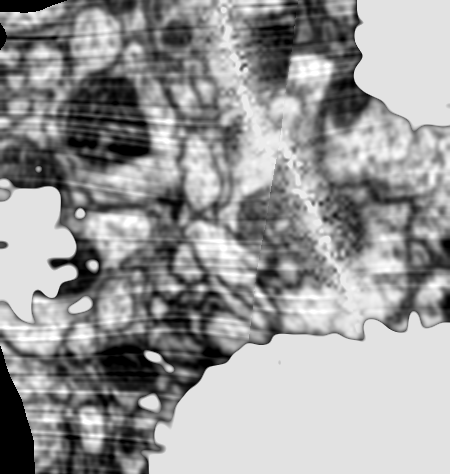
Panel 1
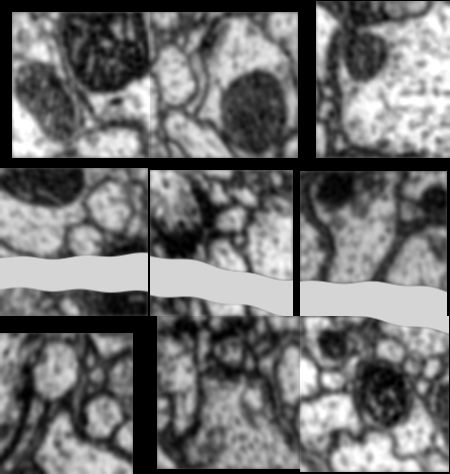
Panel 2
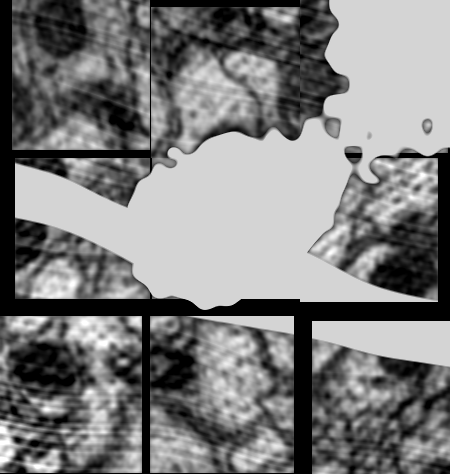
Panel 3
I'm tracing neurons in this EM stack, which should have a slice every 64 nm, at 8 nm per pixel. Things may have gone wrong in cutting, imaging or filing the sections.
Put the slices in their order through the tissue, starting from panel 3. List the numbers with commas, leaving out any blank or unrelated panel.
3, 1, 2

